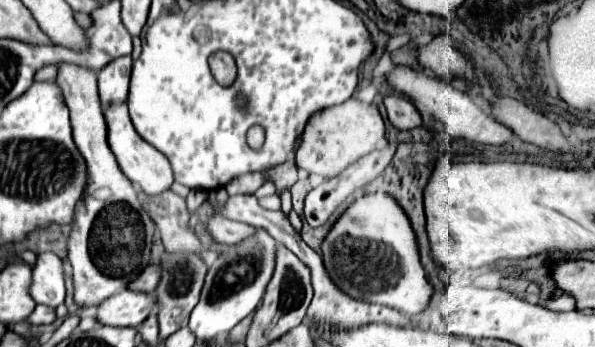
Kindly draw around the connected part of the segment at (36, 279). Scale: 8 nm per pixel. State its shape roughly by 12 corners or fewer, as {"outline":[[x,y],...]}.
{"outline":[[38,254],[30,296],[50,308],[64,304],[64,266]]}

